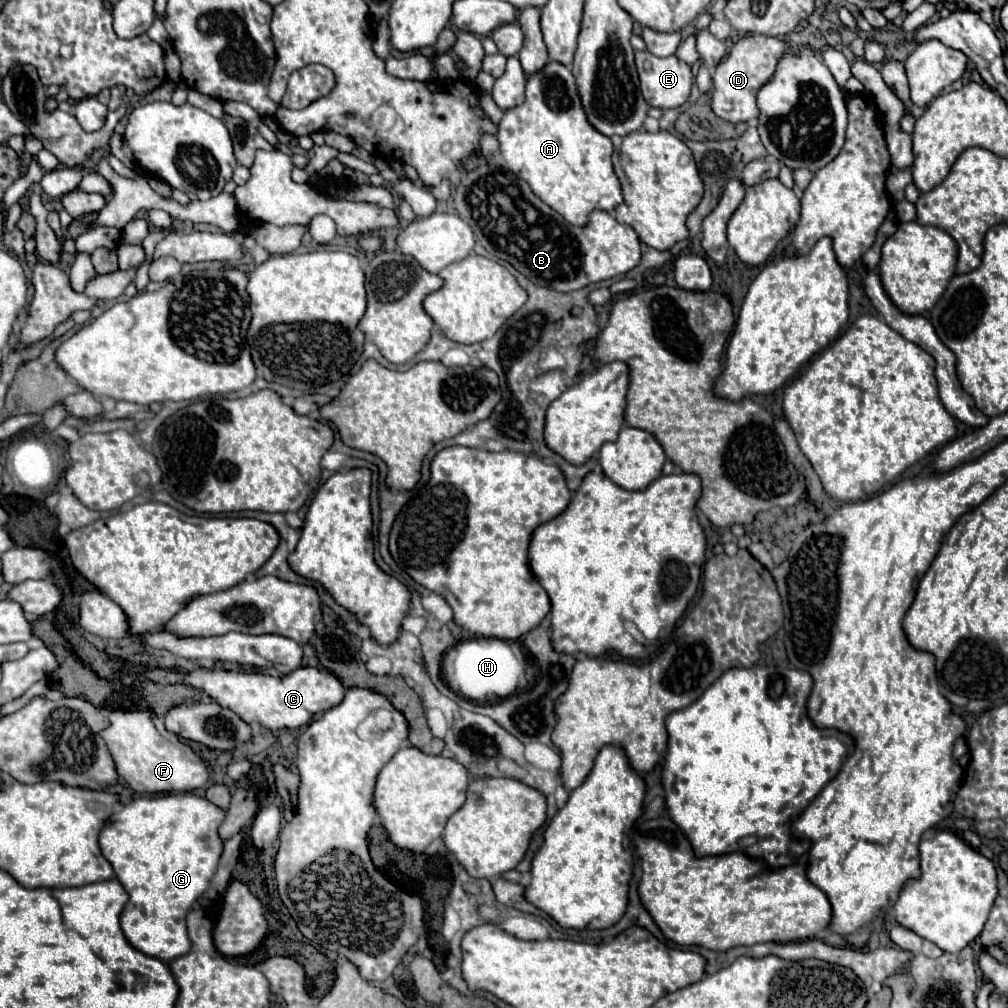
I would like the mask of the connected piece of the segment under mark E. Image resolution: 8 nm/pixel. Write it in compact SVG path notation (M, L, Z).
M635 52L641 94L649 106L667 110L687 102L693 86L691 66L677 56L657 58L651 52Z

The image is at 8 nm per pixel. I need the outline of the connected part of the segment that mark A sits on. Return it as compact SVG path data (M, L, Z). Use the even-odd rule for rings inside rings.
M549 62L529 78L525 102L503 114L497 140L509 170L521 176L521 180L525 180L545 204L569 220L569 224L585 226L589 212L613 212L623 204L621 184L611 166L613 144L587 122L575 78L567 66Z

